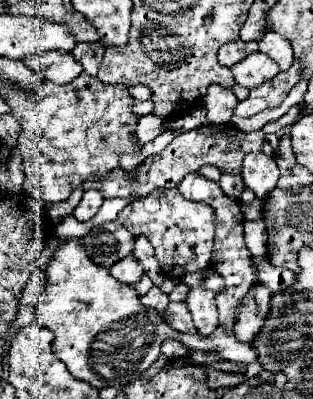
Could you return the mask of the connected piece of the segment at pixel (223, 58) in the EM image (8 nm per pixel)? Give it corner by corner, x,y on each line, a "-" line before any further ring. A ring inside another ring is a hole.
234,41
234,43
228,43
228,45
222,45
220,51
218,51
218,61
223,66
231,68
236,63
242,61
249,53
258,51
257,41

